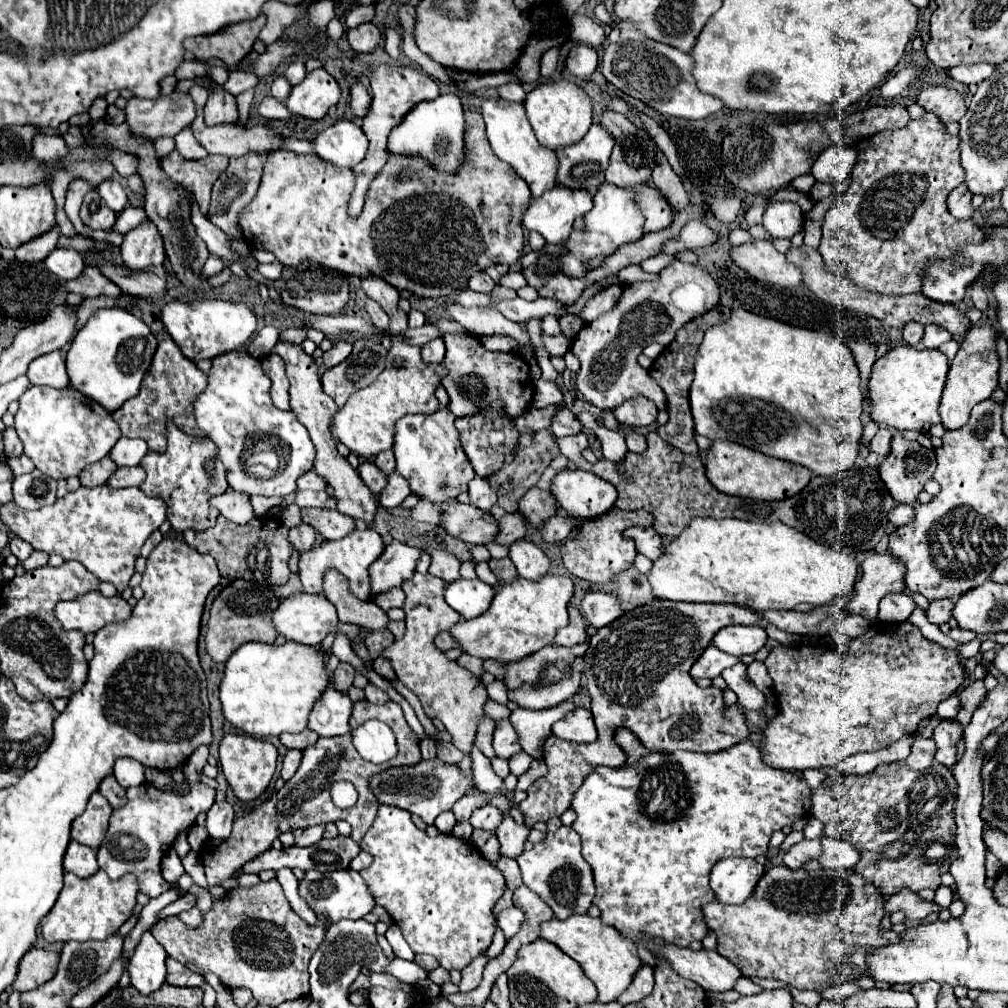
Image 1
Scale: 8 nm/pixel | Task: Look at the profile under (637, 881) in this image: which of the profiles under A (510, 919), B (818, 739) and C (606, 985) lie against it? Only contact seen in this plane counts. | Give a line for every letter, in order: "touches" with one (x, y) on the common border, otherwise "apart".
A: apart
B: touches (774, 766)
C: touches (623, 936)

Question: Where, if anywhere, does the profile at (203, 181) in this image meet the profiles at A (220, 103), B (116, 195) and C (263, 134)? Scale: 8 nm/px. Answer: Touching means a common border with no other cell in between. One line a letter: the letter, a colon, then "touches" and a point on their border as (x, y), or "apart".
A: apart
B: apart
C: touches (219, 154)

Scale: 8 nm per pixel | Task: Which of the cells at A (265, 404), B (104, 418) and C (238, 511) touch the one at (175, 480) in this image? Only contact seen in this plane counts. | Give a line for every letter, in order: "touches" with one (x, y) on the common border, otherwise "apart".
A: touches (220, 459)
B: apart
C: touches (216, 496)

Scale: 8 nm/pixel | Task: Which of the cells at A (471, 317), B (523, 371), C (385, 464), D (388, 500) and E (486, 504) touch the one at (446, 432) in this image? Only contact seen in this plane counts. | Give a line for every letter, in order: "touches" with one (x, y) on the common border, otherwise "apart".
A: apart
B: touches (451, 412)
C: touches (394, 460)
D: touches (405, 480)
E: touches (469, 483)

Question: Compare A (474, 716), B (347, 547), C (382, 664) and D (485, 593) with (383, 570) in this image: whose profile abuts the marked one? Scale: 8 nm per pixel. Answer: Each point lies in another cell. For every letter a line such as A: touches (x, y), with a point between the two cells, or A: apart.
A: touches (408, 578)
B: touches (368, 572)
C: apart
D: apart

